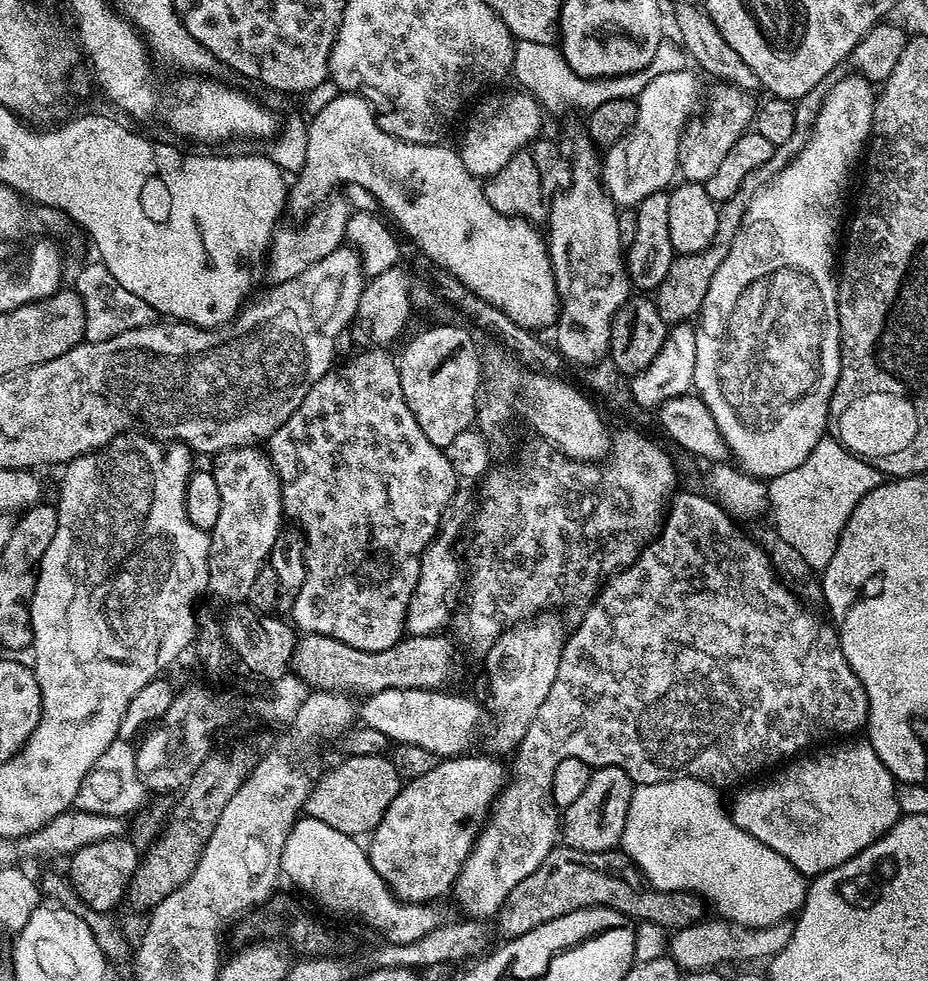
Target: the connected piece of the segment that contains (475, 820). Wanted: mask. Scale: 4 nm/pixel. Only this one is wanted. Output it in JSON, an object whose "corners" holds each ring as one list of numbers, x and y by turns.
{"corners":[[461,754,451,758,441,759,438,764,434,765,429,772,424,772,421,776,416,776,412,781,405,783,401,787,400,792,390,802,389,808,386,810,384,817,378,822,375,829,370,833,372,841,367,842,366,851,370,863,374,870,382,877,385,883,391,888,393,895,400,901,409,904,422,904,425,902,436,902,439,896,444,896,453,889,456,875,460,872,460,867,464,864,466,858,472,852,472,843,476,841,476,833,480,831,491,807,496,802,496,797,500,795,506,783,506,768,499,764,499,759,493,758,491,755,486,756,470,756,471,754]]}

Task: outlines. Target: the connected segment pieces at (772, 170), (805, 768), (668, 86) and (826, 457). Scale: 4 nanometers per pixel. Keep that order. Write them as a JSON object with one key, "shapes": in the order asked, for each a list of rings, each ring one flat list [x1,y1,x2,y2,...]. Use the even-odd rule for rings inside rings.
{"shapes":[[[773,159,748,174,739,190,719,205,720,217,718,218,716,241,705,252,695,252,685,256,677,255,673,258,670,262,670,270,666,270,666,278,662,278,662,282,654,290,654,299,659,306,659,313,662,315,663,321,670,326,685,323,691,321,699,313,701,304,705,300,706,290,710,288,710,278,714,278,718,266,721,265,730,250,736,232,740,229,740,223,744,221,744,211,748,209,750,202,756,197,756,193,761,192,771,182,777,171,778,164]],[[852,742,837,743,840,744,837,748,820,752,813,760,797,759,792,762,797,764,781,767,781,772,769,784,746,789,730,804,731,818,743,832,750,834,759,844,770,846,770,850,782,854,782,858,786,858,786,862,794,865,805,878,821,876,823,872,854,859,859,852,866,850,866,846,889,832,902,815,897,800,897,781,892,779,886,766,882,766,871,744,848,743]],[[692,70,658,74,642,90,636,105,638,118,634,126,617,144,607,149,608,158,606,156,602,162,602,183,612,197,613,204,625,204,628,210,635,209,642,202,642,198,665,191,677,179,675,176,678,176,682,155,680,135,688,124,688,115,699,96,700,80]],[[821,438,802,466,771,477,769,484,772,485,766,489,766,500,776,519,776,533,794,546,809,566,822,570,830,558,834,558,840,537,844,535,844,529,848,527,862,498,881,482,882,473,873,464,867,464,848,451,839,440]]]}

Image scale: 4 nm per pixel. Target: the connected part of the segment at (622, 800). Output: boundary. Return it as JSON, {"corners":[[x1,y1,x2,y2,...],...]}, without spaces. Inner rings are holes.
{"corners":[[620,768,595,769,590,786,569,808,563,809,562,840,567,847,583,852,611,852,620,844,630,810,634,785]]}

